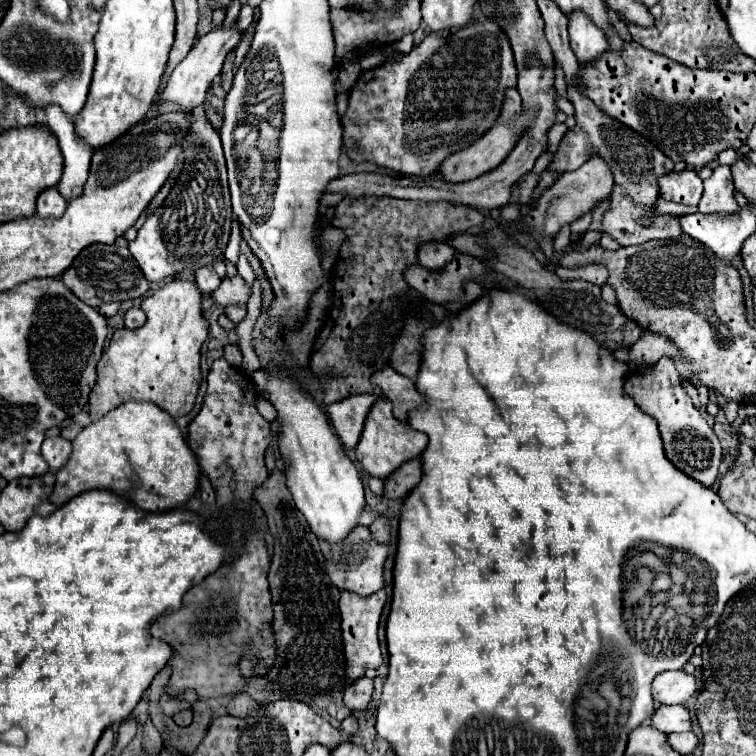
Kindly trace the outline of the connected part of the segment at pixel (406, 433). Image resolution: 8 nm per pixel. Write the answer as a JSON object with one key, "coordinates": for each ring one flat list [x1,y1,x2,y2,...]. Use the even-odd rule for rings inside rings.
{"coordinates":[[383,398,371,406,371,412,367,414,367,420,363,426,363,436,359,438,355,452,357,452,357,460,361,462,365,472,383,480,395,468,399,468,403,462,417,458,423,452,423,448,427,446,427,442,429,442,427,434,417,432,409,424,395,420,395,416,391,412,391,402,387,398]]}

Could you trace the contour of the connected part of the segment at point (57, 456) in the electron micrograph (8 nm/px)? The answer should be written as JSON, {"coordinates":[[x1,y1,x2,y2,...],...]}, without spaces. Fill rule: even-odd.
{"coordinates":[[57,436,57,438,45,438,41,452,43,452,45,462,51,466,51,470,57,472,61,466,67,464,67,460,71,456,71,442,65,440,65,438,61,438,61,436]]}

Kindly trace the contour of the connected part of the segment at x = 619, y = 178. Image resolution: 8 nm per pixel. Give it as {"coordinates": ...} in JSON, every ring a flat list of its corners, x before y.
{"coordinates":[[569,84,567,90,569,90,571,102,577,112,575,114,577,126,563,136,559,150,555,154,555,160,549,164,549,168,557,170,557,172,571,172,571,170,579,168,583,162,587,162,587,158,591,158,595,154,603,156,615,174,611,208,607,210,607,214,603,218,603,232,611,234,622,247,643,244,643,242,655,240,655,238,677,238,681,234,681,226,673,216,667,216,667,214,657,216,651,228,643,228,637,222,637,218,643,216,645,212,649,212,653,208,655,200,659,198,657,178,673,170,673,160,667,158,659,148,655,148,645,136,633,132,625,124,603,114,589,98,585,98,581,94,579,88]]}

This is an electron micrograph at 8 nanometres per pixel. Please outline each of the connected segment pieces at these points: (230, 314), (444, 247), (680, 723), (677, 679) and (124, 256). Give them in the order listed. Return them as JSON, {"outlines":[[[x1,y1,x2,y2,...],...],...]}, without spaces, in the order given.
{"outlines":[[[241,304,225,306,225,316,227,316,229,320,233,320,235,324,237,324,237,322,241,322,241,320,245,318,245,314,247,314,247,310,245,310,245,306,241,306]],[[427,242,427,244,419,246,417,258,419,258,421,266,425,266,429,270,439,270,453,258,453,254,455,254,455,250,447,242]],[[659,706,651,716,651,726,663,734,691,730,691,718,685,706]],[[669,670,655,676,653,700,659,704,685,704,695,694,695,676,685,674,683,670]],[[121,236,113,244,91,244,85,248,61,276,63,284,85,304,99,308,103,302,127,302,147,296,149,280,143,276,135,258,127,248,127,240]]]}

